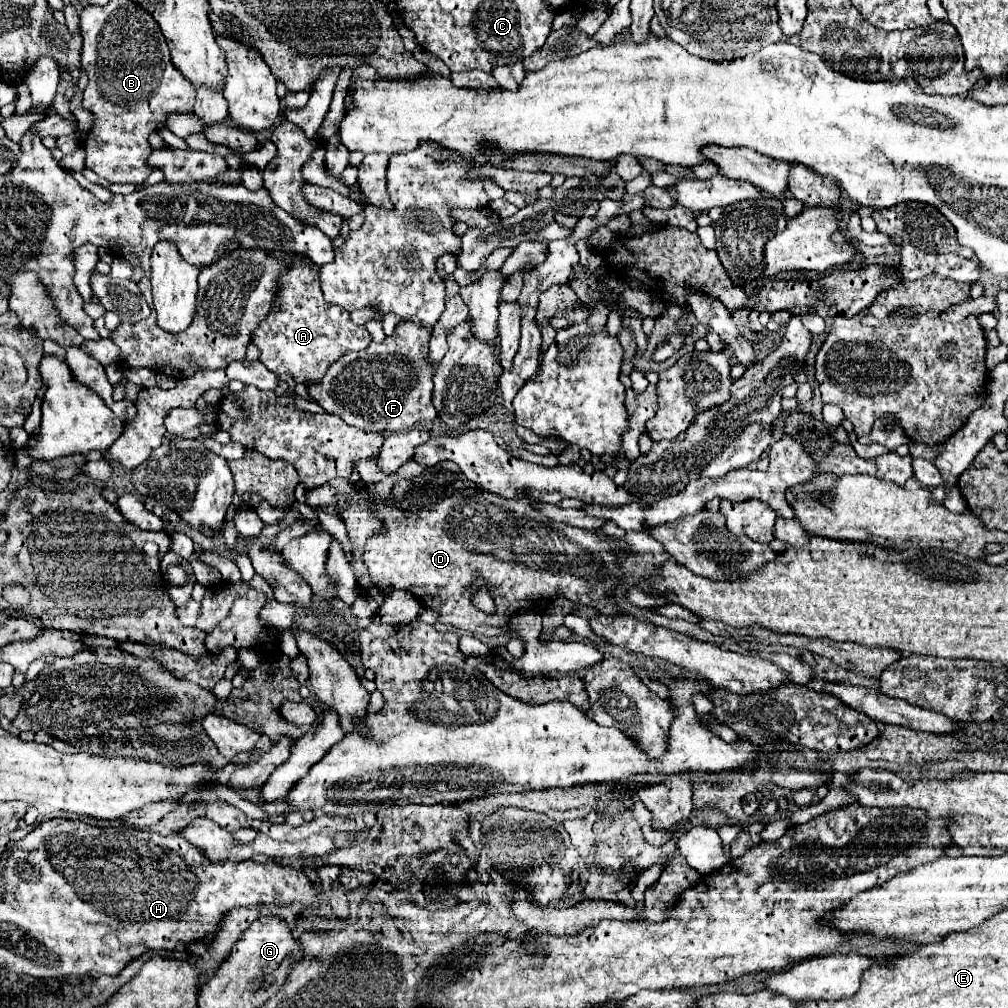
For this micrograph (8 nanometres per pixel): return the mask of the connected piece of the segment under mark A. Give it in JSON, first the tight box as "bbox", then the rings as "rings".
{"bbox":[252,261,372,381],"rings":[[[300,261],[286,275],[280,277],[280,289],[276,293],[282,311],[270,313],[260,327],[252,333],[252,343],[262,351],[260,361],[276,375],[290,373],[296,381],[320,381],[326,369],[342,353],[366,349],[372,341],[370,333],[362,325],[354,325],[350,313],[338,305],[328,305],[322,297],[318,267],[312,261]]]}

